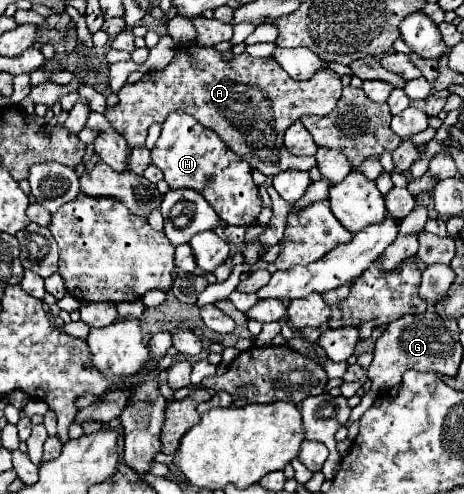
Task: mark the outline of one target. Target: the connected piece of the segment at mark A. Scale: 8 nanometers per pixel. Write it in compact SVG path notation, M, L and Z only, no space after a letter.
M205 17L189 21L197 31L195 41L189 47L177 47L173 61L163 71L145 73L133 85L125 83L119 91L119 103L107 107L103 113L107 121L125 137L129 147L137 147L145 143L149 125L163 123L169 113L185 111L201 125L213 129L251 169L265 175L277 175L287 169L309 171L315 165L315 157L291 155L283 145L283 133L289 127L289 119L301 119L309 113L323 117L333 111L343 89L339 75L325 69L313 79L295 81L285 75L285 69L273 57L255 59L249 53L241 53L225 61L223 53L215 49L215 43L233 37L231 25Z

